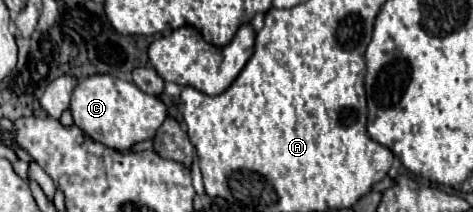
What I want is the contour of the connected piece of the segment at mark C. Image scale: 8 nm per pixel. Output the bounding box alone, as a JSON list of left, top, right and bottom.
[71,74,167,150]

